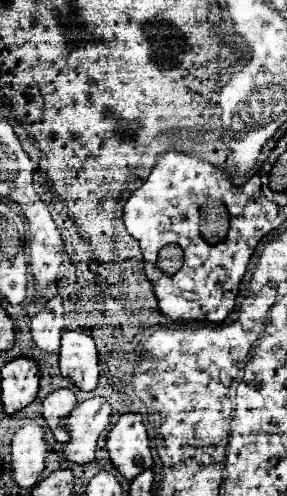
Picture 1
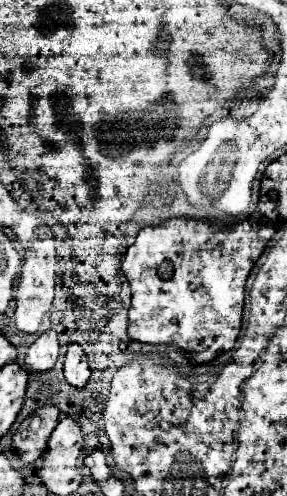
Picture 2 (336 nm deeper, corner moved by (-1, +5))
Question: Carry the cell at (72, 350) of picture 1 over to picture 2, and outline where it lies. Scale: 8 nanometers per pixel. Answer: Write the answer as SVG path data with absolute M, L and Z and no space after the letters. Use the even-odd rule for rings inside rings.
M69 344L67 354L65 354L65 362L63 362L63 372L65 372L65 380L71 386L83 388L87 384L91 370L87 364L87 356L79 344Z

